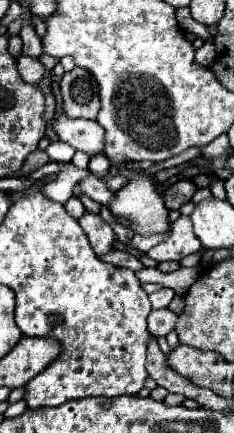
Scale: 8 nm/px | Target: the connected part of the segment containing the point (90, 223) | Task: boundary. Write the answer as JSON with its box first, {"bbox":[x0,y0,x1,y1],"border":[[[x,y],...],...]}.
{"bbox":[78,213,116,257],"border":[[[86,213],[78,223],[84,229],[84,233],[88,235],[90,245],[92,245],[92,249],[94,249],[96,255],[102,257],[102,255],[114,251],[116,235],[114,235],[114,231],[110,229],[110,225],[100,215]]]}

